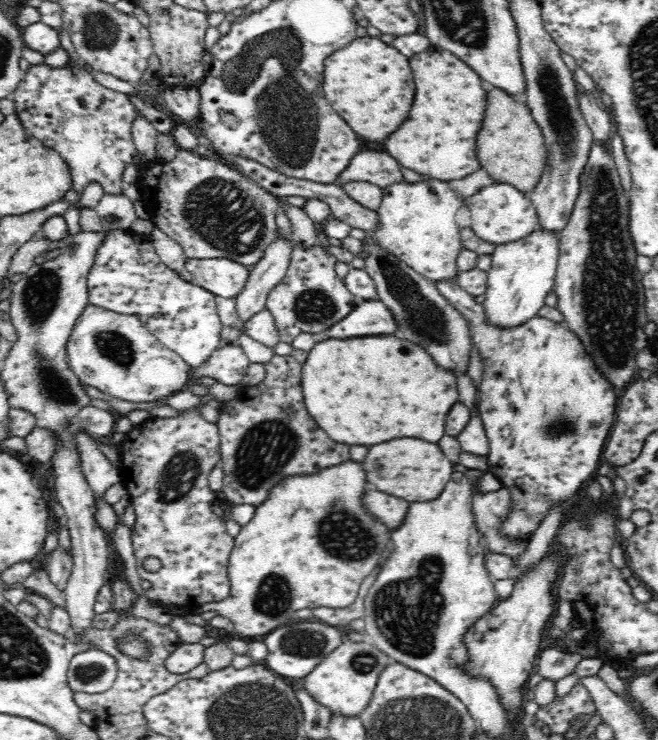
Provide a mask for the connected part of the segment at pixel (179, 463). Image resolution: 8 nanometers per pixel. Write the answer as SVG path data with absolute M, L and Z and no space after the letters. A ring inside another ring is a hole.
M198 409L180 411L184 414L177 417L152 417L135 426L127 435L116 439L121 455L118 467L120 482L126 488L128 499L136 514L136 521L131 530L136 569L143 580L152 584L144 594L146 598L156 600L157 604L164 608L181 606L188 612L194 612L202 604L218 602L228 596L228 564L235 539L226 532L226 513L215 492L210 489L208 481L210 472L220 467L220 434L217 424L206 422L198 413ZM148 557L160 560L162 569L157 572L146 571L143 562Z

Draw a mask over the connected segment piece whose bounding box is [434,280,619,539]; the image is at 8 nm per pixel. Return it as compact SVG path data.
M454 280L436 281L435 287L439 289L440 294L456 309L461 312L464 318L472 326L471 336L473 338L474 345L478 348L482 362L483 373L482 380L479 384L479 414L486 430L486 435L489 443L488 462L489 470L493 472L500 479L502 487L510 492L512 497L512 510L508 512L506 520L502 522L502 528L500 528L500 535L508 537L508 539L523 539L523 537L531 536L531 534L539 527L541 520L547 516L547 510L556 503L562 503L568 498L576 495L578 489L583 485L586 485L596 475L596 471L603 461L603 451L605 445L609 440L609 432L616 421L616 410L618 401L618 394L614 392L615 388L608 379L604 378L604 374L598 372L598 368L592 364L592 360L588 360L588 356L582 356L584 352L584 346L580 342L580 339L570 328L564 323L556 323L552 320L536 315L534 318L516 326L516 328L496 328L487 322L487 316L485 315L485 308L482 303L478 303L474 300L475 296L468 294L465 290L462 290Z

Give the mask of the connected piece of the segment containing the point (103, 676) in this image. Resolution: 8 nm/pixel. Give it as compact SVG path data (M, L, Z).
M88 648L70 660L67 683L77 695L96 696L112 688L117 672L113 656L100 649Z

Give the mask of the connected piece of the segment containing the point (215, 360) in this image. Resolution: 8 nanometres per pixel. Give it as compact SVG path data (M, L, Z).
M234 342L218 347L205 363L192 371L193 376L200 380L213 380L226 386L239 387L246 376L248 366L250 366L250 361L244 349L238 345L238 342Z

